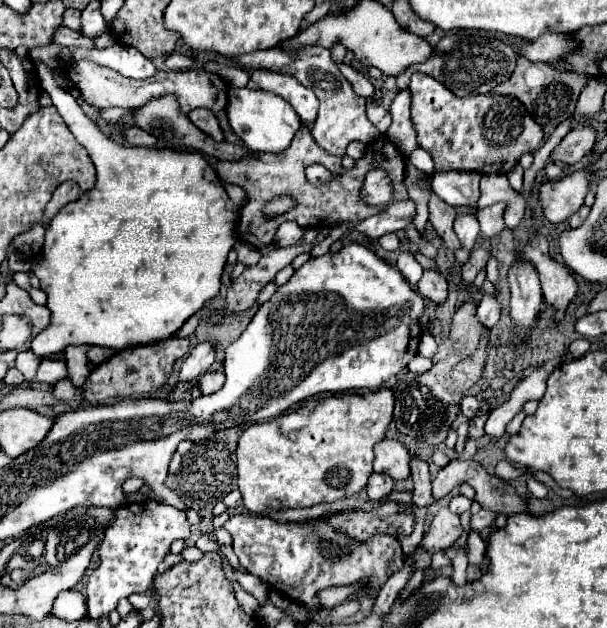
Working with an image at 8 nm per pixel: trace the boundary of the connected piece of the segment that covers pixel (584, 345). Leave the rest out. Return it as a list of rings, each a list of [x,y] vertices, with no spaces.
[[[578,338],[578,340],[574,340],[572,344],[570,344],[570,354],[574,356],[574,358],[582,358],[588,350],[590,350],[590,342],[588,340],[584,340],[584,338]]]

